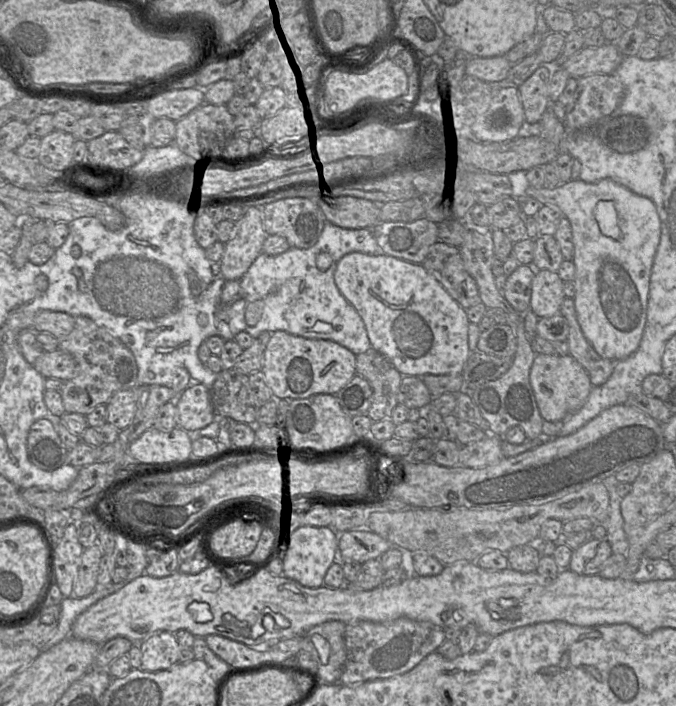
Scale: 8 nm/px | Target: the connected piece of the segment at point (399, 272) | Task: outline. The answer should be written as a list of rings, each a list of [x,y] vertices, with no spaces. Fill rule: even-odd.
[[[351,252],[336,263],[334,281],[341,294],[364,321],[371,347],[390,361],[402,376],[462,374],[471,353],[468,345],[470,321],[465,309],[422,264],[412,263],[385,253],[370,255]]]

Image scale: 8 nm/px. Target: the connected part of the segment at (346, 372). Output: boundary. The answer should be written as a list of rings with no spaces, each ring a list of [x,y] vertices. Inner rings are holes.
[[[276,331],[266,346],[261,372],[277,400],[304,399],[316,394],[335,395],[357,373],[357,355],[333,339],[306,338]]]

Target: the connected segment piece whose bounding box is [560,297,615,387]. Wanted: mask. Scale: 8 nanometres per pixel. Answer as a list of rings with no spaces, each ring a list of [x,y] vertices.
[[[564,298],[560,314],[566,319],[569,326],[567,337],[569,355],[584,368],[593,387],[604,384],[611,376],[615,362],[599,356],[585,338],[576,318],[572,298]]]

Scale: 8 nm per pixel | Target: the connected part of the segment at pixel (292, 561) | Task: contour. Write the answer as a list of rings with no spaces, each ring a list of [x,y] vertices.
[[[304,526],[286,550],[283,575],[309,588],[324,585],[328,568],[339,561],[340,533],[330,526]]]

